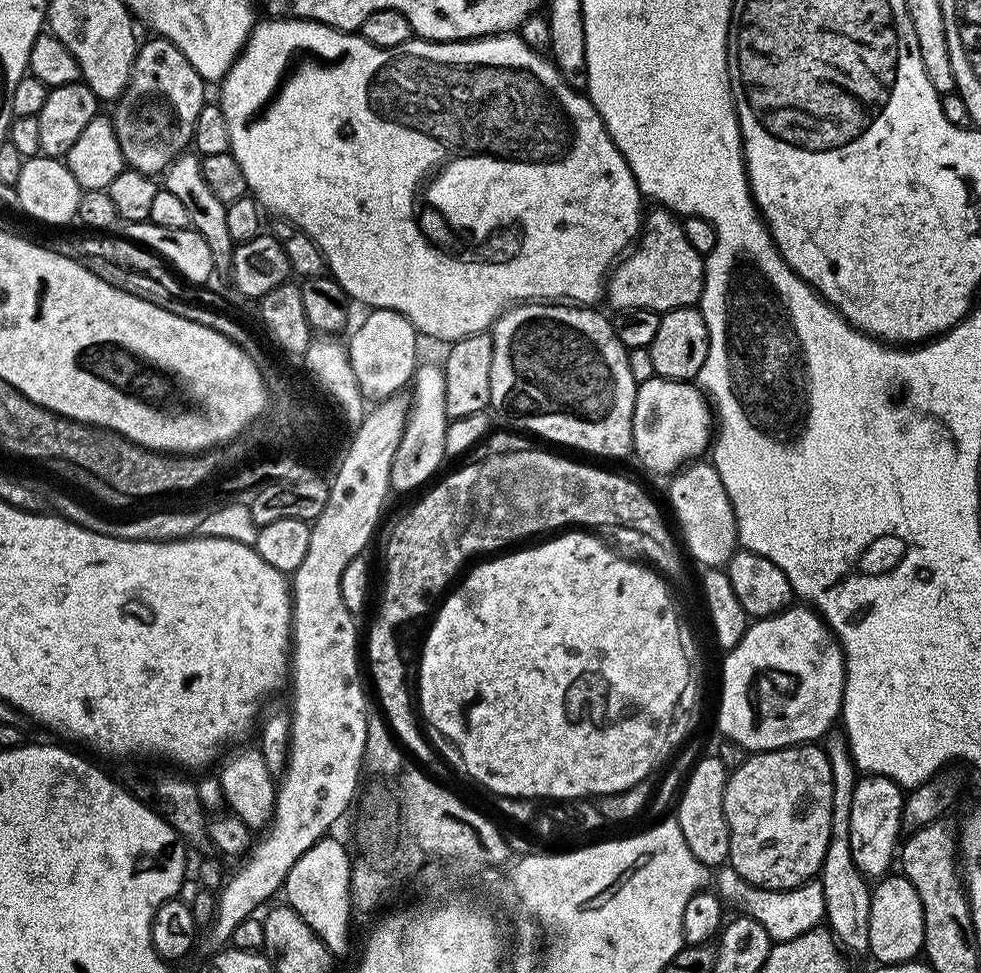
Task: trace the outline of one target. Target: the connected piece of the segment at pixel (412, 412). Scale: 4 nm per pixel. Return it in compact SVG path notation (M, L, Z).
M439 363L424 364L412 380L408 420L404 423L404 433L393 458L391 487L396 492L410 492L420 487L423 489L433 479L431 476L439 470L440 463L446 460L444 448L449 423L450 417L446 414L446 378L443 367Z

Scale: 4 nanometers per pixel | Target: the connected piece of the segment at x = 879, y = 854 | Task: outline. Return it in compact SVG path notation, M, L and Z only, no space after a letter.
M864 774L856 781L850 805L850 850L858 871L865 878L883 878L889 875L891 868L888 867L897 859L905 797L905 789L885 776Z

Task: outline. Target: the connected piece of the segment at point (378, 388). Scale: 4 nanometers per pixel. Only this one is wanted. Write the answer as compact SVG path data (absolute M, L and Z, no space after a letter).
M373 309L348 341L348 357L365 401L391 399L412 376L416 368L418 333L404 315L396 311Z

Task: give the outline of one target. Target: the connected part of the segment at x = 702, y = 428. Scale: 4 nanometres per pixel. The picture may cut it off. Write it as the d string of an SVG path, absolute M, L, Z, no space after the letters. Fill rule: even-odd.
M653 378L639 385L636 389L636 400L640 403L640 408L644 408L644 399L652 396L656 400L656 405L662 410L664 419L664 440L648 440L643 432L648 432L648 428L640 428L640 444L634 449L635 455L640 456L640 460L652 472L675 473L677 470L685 467L689 462L705 455L710 441L714 436L714 416L710 411L710 404L707 399L693 385L679 380L661 380ZM676 392L680 392L684 408L680 408L680 416L676 416L672 409L672 400L676 400Z

